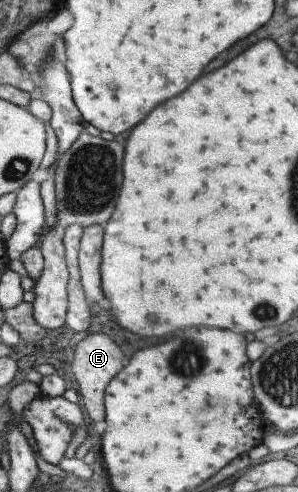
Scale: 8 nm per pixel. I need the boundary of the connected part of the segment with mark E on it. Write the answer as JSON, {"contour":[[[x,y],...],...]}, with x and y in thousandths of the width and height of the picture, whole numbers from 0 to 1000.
{"contour":[[[299,677],[258,703],[242,740],[242,760],[262,780],[268,819],[292,848],[319,858],[352,854],[352,789],[419,748],[413,711],[359,679]]]}

